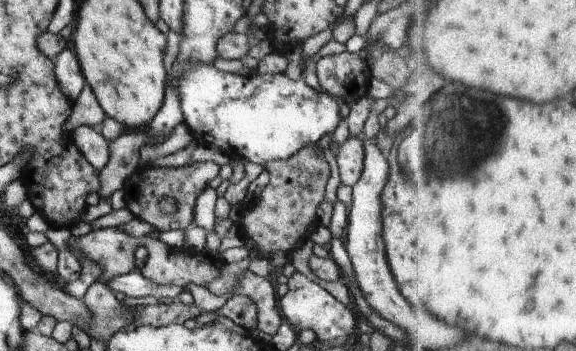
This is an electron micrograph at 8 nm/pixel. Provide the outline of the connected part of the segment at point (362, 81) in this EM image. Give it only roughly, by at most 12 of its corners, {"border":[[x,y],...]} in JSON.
{"border":[[358,53],[319,60],[326,93],[350,100],[368,94],[372,76]]}

